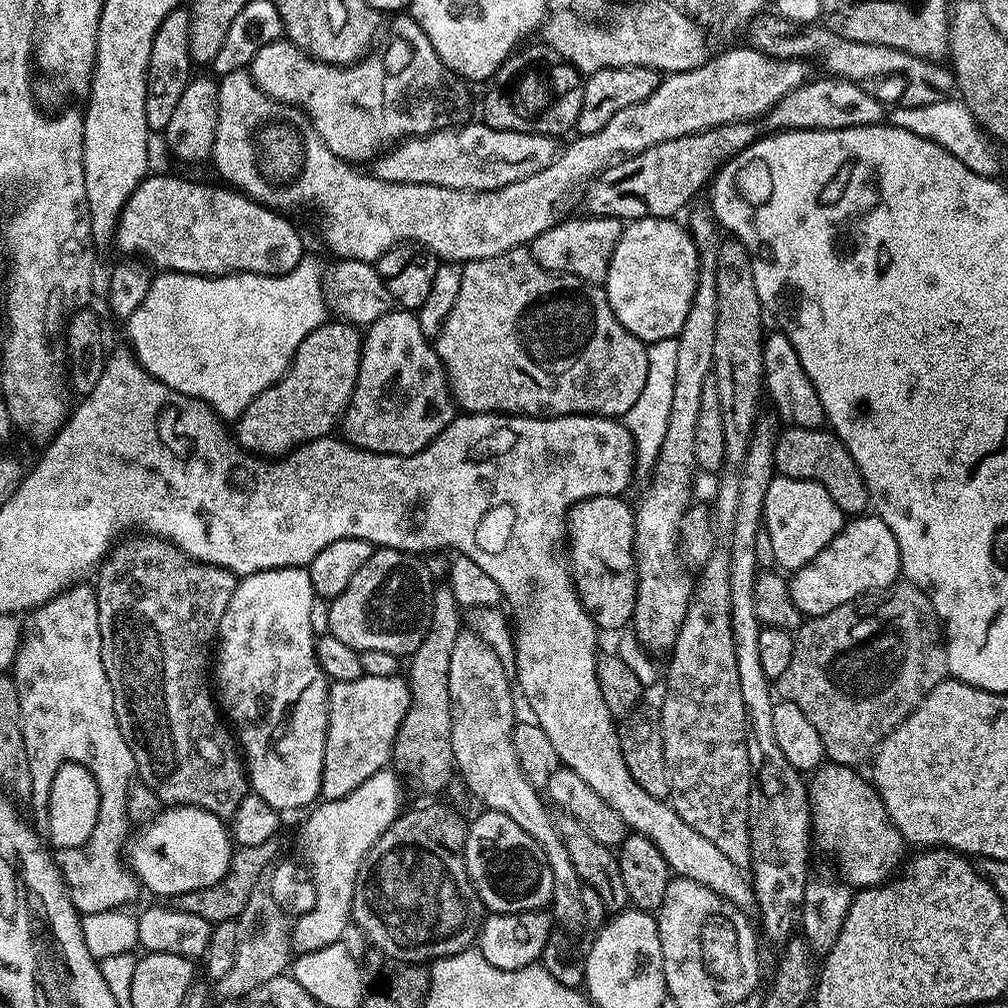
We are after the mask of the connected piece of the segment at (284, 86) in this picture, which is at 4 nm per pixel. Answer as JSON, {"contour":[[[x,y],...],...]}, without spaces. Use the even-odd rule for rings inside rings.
{"contour":[[[396,14],[391,20],[388,45],[381,52],[369,51],[364,59],[357,60],[355,64],[341,66],[316,60],[287,38],[270,42],[262,46],[258,54],[254,54],[250,65],[252,80],[270,98],[308,113],[318,134],[322,134],[326,146],[330,146],[335,156],[349,162],[371,161],[389,146],[410,136],[429,136],[432,132],[439,132],[441,128],[463,125],[469,119],[468,111],[472,108],[469,85],[451,72],[442,58],[438,58],[434,46],[430,46],[430,38],[426,38],[422,26],[418,26],[411,15]]]}

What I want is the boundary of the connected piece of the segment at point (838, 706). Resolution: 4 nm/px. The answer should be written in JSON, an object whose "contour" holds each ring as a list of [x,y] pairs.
{"contour":[[[897,582],[891,584],[889,588],[877,588],[874,592],[866,592],[830,610],[824,616],[805,619],[795,633],[794,639],[796,642],[794,654],[790,658],[790,666],[786,666],[785,672],[779,678],[778,692],[783,699],[794,702],[794,706],[798,706],[798,710],[802,710],[806,718],[810,718],[810,726],[814,726],[814,730],[818,730],[818,738],[822,738],[825,757],[834,764],[860,766],[864,759],[865,763],[880,747],[883,740],[924,701],[926,694],[930,694],[930,690],[934,690],[934,686],[938,686],[949,675],[946,637],[942,631],[940,619],[936,616],[928,595],[916,584]]]}

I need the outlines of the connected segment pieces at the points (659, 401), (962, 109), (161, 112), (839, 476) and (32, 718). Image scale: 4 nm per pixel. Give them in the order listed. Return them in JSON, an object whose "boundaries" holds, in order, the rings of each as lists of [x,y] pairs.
{"boundaries":[[[[659,340],[647,345],[648,365],[646,366],[646,386],[638,394],[638,402],[622,417],[622,422],[630,430],[636,447],[636,466],[640,470],[650,470],[656,465],[658,450],[662,450],[662,438],[666,438],[666,422],[670,422],[670,410],[674,399],[674,373],[678,362],[678,342]]],[[[959,98],[934,102],[930,106],[910,106],[909,108],[896,106],[893,112],[891,109],[890,124],[893,128],[905,128],[918,134],[918,138],[926,138],[930,142],[942,146],[950,154],[954,154],[954,158],[958,158],[958,162],[962,162],[962,166],[966,170],[974,170],[976,176],[995,177],[997,175],[996,152],[991,148],[993,145],[984,129],[973,118],[972,111]]],[[[178,7],[170,14],[166,14],[166,18],[162,18],[162,26],[158,26],[158,34],[154,34],[146,82],[146,122],[149,133],[163,133],[178,106],[178,98],[182,98],[182,90],[186,90],[188,81],[193,75],[194,61],[190,54],[191,17],[191,11],[187,7]]],[[[788,426],[784,433],[776,436],[774,446],[774,462],[777,473],[781,476],[813,480],[821,484],[838,502],[845,514],[864,514],[869,511],[868,487],[854,462],[854,458],[846,450],[846,446],[838,439],[835,432],[819,428],[797,428]]],[[[91,583],[74,584],[58,595],[51,596],[42,606],[32,609],[26,620],[20,653],[16,655],[14,679],[20,699],[22,738],[26,738],[26,758],[30,758],[31,803],[47,805],[51,783],[65,761],[80,763],[88,768],[97,780],[100,791],[100,813],[89,840],[80,848],[62,848],[55,853],[56,864],[64,875],[64,884],[68,887],[74,906],[77,912],[84,916],[102,914],[102,910],[127,909],[128,903],[142,892],[140,881],[126,863],[126,845],[130,840],[128,791],[138,773],[134,754],[130,754],[130,746],[126,738],[122,738],[122,730],[118,726],[114,710],[114,690],[110,686],[110,678],[102,662],[98,602],[96,589]]]]}

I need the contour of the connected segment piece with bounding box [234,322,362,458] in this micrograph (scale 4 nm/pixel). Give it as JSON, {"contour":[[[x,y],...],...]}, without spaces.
{"contour":[[[325,322],[314,329],[306,338],[302,338],[302,346],[298,346],[296,357],[292,360],[282,379],[272,384],[246,410],[234,424],[234,439],[241,448],[259,454],[265,458],[283,458],[290,452],[296,451],[304,444],[314,440],[325,439],[332,427],[341,423],[348,401],[356,389],[356,379],[360,369],[360,354],[362,351],[362,332],[357,325],[347,322]]]}

